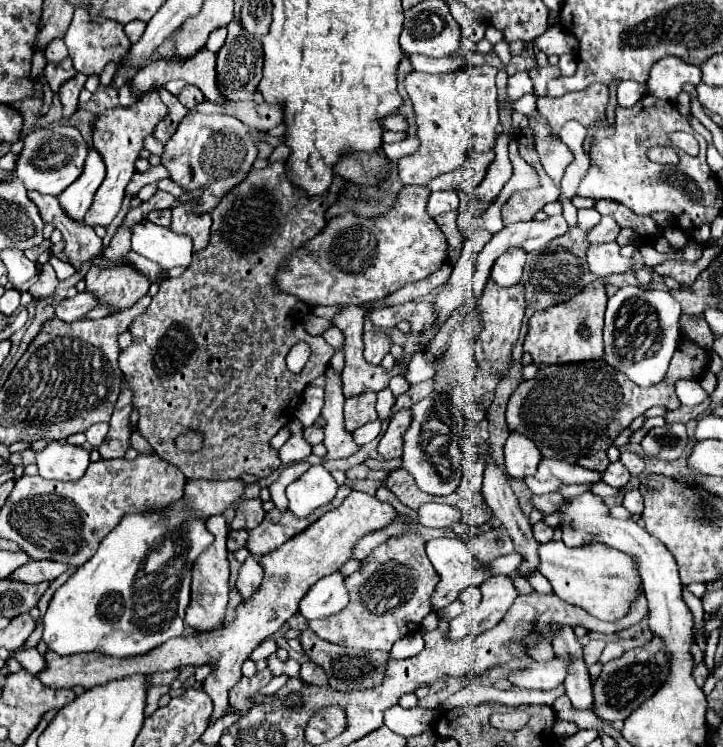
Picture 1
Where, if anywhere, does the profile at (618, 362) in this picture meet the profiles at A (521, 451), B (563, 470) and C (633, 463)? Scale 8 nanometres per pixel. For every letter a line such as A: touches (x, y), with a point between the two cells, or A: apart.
A: apart
B: apart
C: apart

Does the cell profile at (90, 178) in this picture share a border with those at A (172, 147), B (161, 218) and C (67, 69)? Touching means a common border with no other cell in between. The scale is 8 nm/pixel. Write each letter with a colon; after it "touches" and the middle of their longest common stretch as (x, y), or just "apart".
A: apart
B: apart
C: apart

